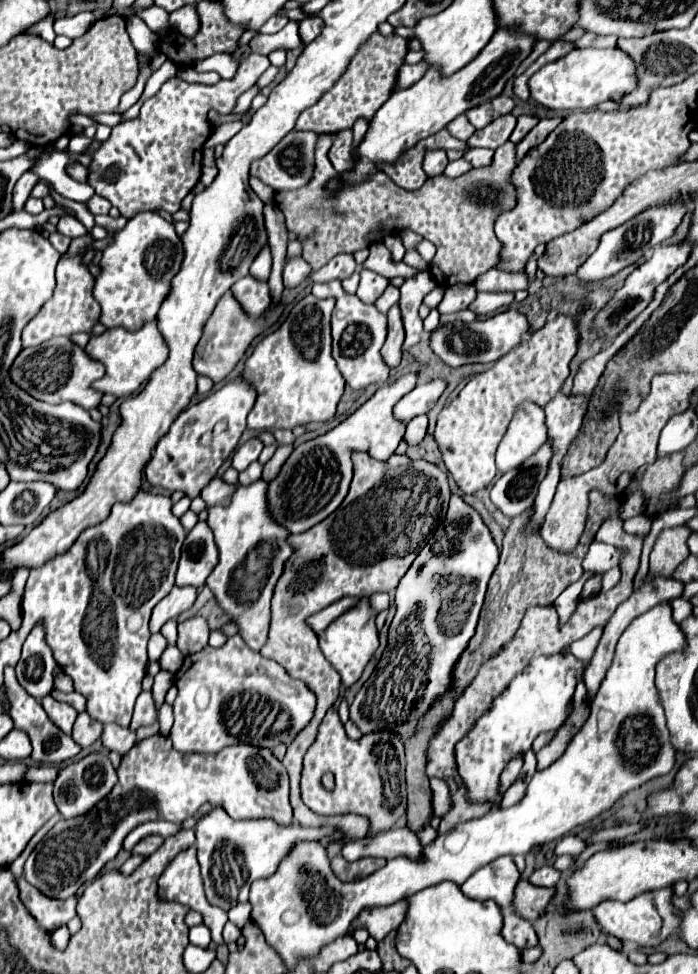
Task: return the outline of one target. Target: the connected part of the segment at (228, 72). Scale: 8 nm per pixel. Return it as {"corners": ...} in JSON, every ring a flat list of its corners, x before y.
{"corners":[[211,56,209,60,201,60,201,64,197,64,197,70,199,72,211,72,215,70,223,80,231,80,235,76,239,68,239,62,233,58,233,56]]}

